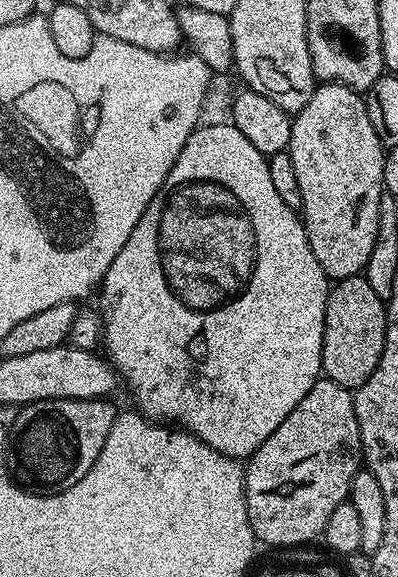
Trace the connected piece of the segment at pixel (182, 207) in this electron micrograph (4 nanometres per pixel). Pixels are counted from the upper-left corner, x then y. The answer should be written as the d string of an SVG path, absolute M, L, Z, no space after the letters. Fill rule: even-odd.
M228 121L217 122L214 126L205 125L198 125L197 129L193 131L193 134L189 137L187 144L183 148L183 152L179 152L179 156L169 173L168 180L161 185L159 192L155 192L151 204L147 204L145 216L139 220L135 232L131 232L131 240L127 244L123 244L123 248L119 252L119 258L111 262L111 268L107 268L103 283L105 299L99 303L101 324L103 327L103 350L107 355L108 361L113 363L114 370L123 379L124 385L125 382L129 385L129 390L133 393L134 400L137 401L136 409L144 414L146 418L160 424L172 424L174 427L182 430L188 430L196 438L203 440L203 444L215 448L215 452L223 452L223 456L238 460L247 460L257 451L259 444L263 444L263 440L267 440L267 436L271 436L271 432L275 432L275 428L279 428L279 424L283 424L283 420L287 420L291 408L295 408L295 404L299 404L299 400L303 400L303 396L307 396L307 392L311 392L311 388L317 383L317 379L322 377L321 353L323 352L323 328L325 327L325 309L327 308L331 286L326 281L327 276L323 272L319 260L315 260L315 252L311 252L309 237L305 235L304 221L299 217L298 211L294 207L283 204L283 199L280 198L279 192L271 180L268 157L261 154L259 148L255 148L255 144L251 144L251 140L247 140L247 136L243 136L243 132L239 132L239 128L235 128Z

